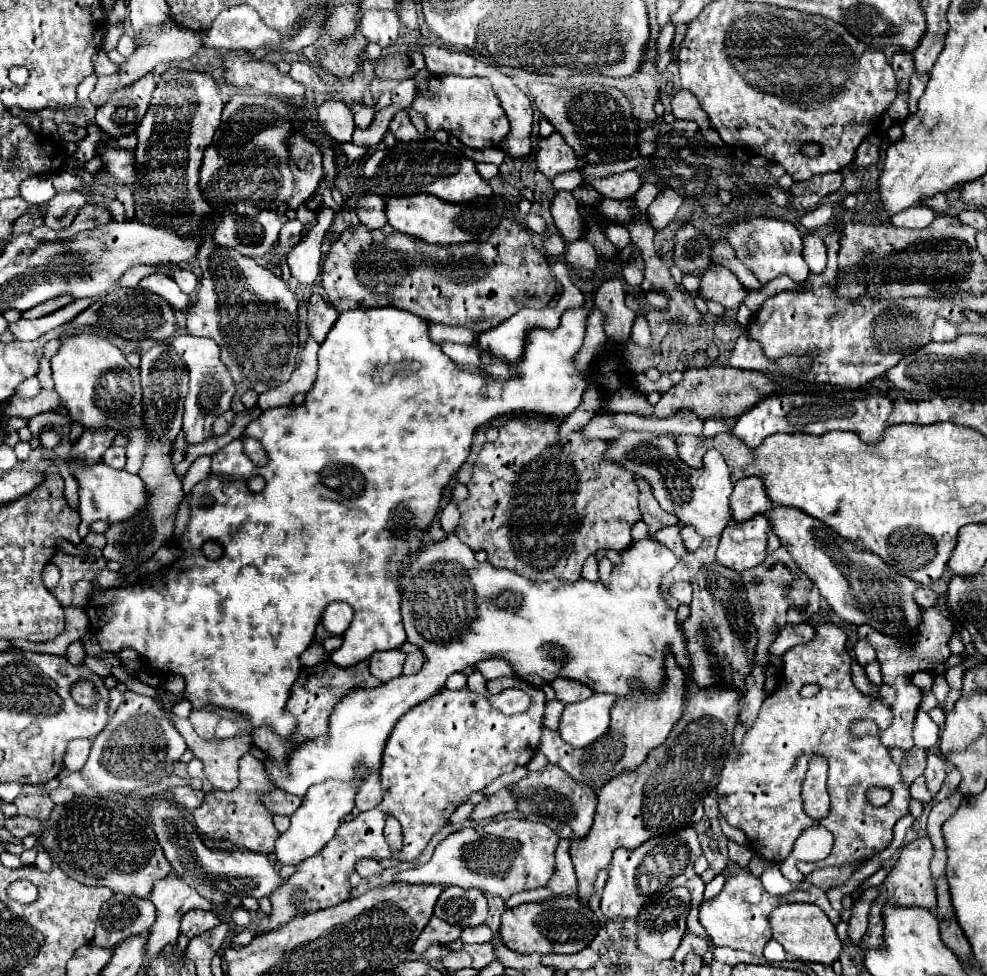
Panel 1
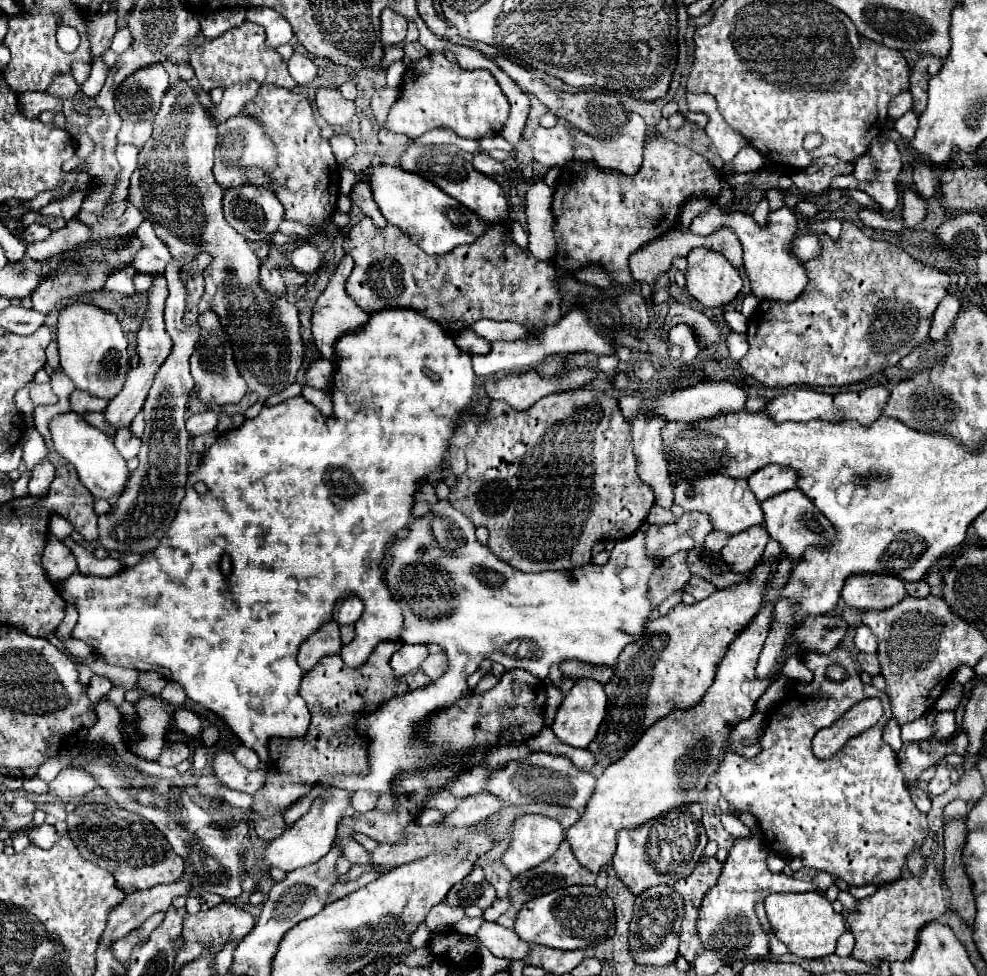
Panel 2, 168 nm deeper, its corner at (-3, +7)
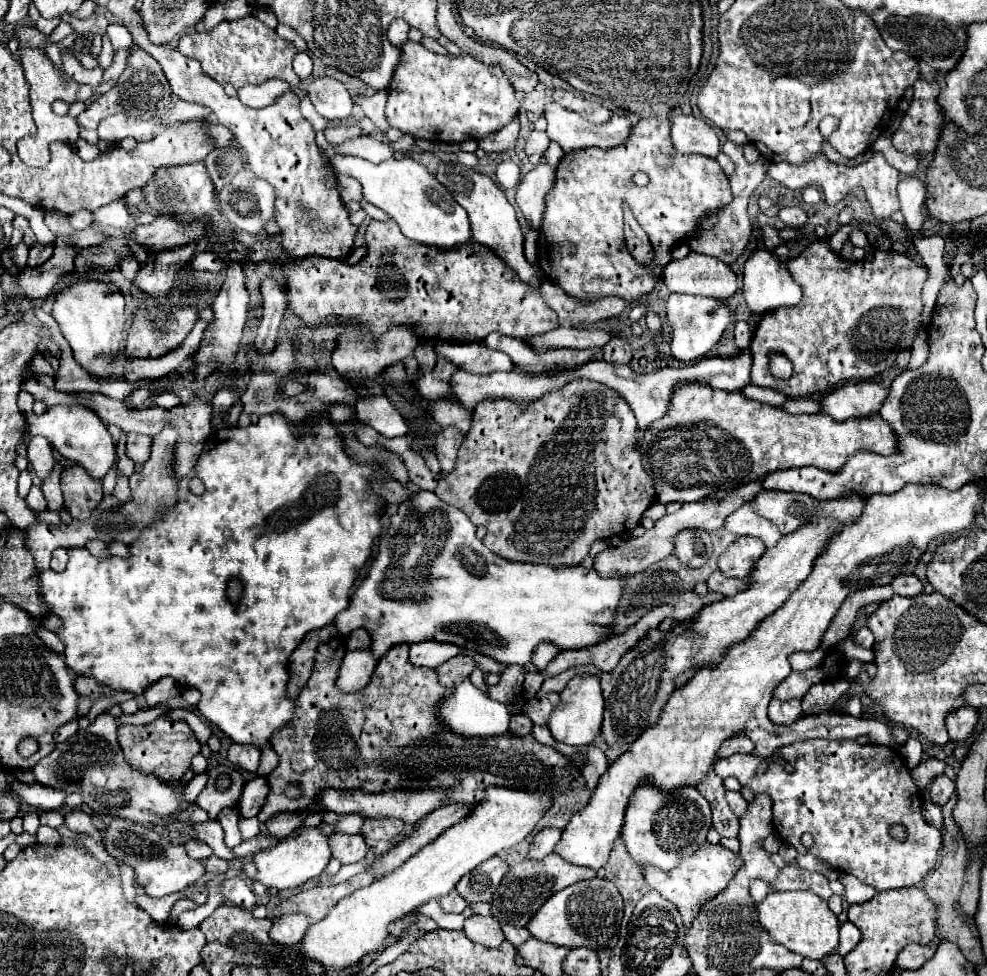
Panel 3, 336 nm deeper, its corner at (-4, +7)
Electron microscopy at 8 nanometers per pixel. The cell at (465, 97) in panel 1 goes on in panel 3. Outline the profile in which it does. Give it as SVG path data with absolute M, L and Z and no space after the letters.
M407 40L401 46L401 60L387 88L387 120L413 138L433 142L479 140L501 130L519 112L519 98L507 76L497 66L487 66L469 54L443 56L419 42Z

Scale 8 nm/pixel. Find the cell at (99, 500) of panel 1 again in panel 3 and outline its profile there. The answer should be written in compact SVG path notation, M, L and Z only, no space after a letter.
M71 404L71 406L47 408L45 414L27 418L27 428L29 428L31 436L35 436L35 434L45 436L63 458L81 464L93 478L103 478L117 462L117 452L115 452L111 434L107 432L107 428L99 420L99 416L87 406Z

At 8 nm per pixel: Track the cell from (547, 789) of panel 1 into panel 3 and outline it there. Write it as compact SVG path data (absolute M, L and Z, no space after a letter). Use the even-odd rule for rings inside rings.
M331 638L329 642L319 644L317 652L315 652L313 674L311 674L311 678L307 680L307 684L303 686L301 694L297 696L297 720L291 720L291 724L285 724L283 728L279 728L279 732L273 732L273 736L271 736L271 740L269 740L271 746L275 748L275 752L279 754L281 764L267 776L271 792L269 792L269 796L267 796L267 800L265 800L263 808L261 808L261 812L257 814L257 818L259 818L261 822L269 820L269 818L275 816L277 812L305 812L305 808L317 810L317 804L321 802L321 792L327 790L327 788L335 788L335 790L363 790L363 792L369 792L369 794L373 794L373 792L375 792L375 794L377 794L377 792L387 792L387 790L399 790L399 788L401 788L401 790L431 790L431 788L435 788L435 790L445 790L447 796L449 796L449 800L453 800L453 802L477 804L477 802L483 800L483 788L485 788L487 784L493 784L493 786L507 786L507 788L523 788L523 790L539 790L539 792L551 792L553 796L559 796L559 794L565 794L565 792L573 790L573 788L575 788L575 782L581 778L581 774L579 774L577 770L573 770L573 768L567 766L567 758L565 758L559 750L555 750L555 748L551 748L551 746L545 746L545 744L539 744L537 740L533 740L531 734L527 734L527 736L515 736L515 734L511 734L511 732L505 732L505 734L501 734L501 736L463 736L463 734L455 734L455 732L451 732L447 726L443 726L441 720L437 718L435 706L437 706L441 700L445 700L445 696L451 696L453 690L443 688L443 686L437 682L435 670L431 670L431 668L417 668L417 666L409 664L409 644L393 646L393 648L379 660L379 666L377 666L377 670L375 670L375 674L373 674L373 678L371 678L371 682L367 684L365 690L361 690L361 692L357 692L357 694L351 694L351 696L339 694L339 690L337 690L337 686L335 686L335 678L337 678L337 674L339 674L340 664L346 651L347 648L342 638ZM295 780L301 784L301 790L303 790L303 798L301 798L301 800L289 800L289 798L283 796L285 788L289 786L289 782L295 782Z

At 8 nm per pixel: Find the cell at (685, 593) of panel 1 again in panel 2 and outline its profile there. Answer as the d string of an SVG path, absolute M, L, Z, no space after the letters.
M690 576L690 582L684 586L682 592L692 594L696 598L696 602L700 602L700 600L708 598L712 592L716 592L716 588L712 584L708 584L706 580L702 580L700 576Z

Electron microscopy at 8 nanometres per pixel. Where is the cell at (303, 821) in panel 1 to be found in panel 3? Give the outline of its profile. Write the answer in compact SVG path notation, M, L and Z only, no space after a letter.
M303 828L303 834L297 838L285 838L277 846L271 846L267 850L255 852L253 862L257 866L257 874L253 880L261 882L267 890L285 890L303 886L307 880L319 876L331 860L331 848L327 844L327 836L319 832L319 828Z

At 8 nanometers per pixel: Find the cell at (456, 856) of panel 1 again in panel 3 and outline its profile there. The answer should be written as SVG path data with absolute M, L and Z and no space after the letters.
M543 828L541 832L535 834L527 858L531 858L531 860L545 858L547 854L553 852L555 844L559 842L559 838L561 838L561 830L557 830L557 828Z

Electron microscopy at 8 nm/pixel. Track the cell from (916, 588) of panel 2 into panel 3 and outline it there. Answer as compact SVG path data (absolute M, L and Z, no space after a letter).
M903 574L891 582L891 588L901 596L917 596L923 592L923 582L915 574Z

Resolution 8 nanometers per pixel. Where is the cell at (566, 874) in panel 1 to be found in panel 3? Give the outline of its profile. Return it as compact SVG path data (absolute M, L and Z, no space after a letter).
M555 852L545 856L543 860L521 860L519 864L515 864L513 868L509 868L509 872L503 876L497 892L493 892L493 900L491 900L491 916L499 918L501 922L507 922L511 926L517 928L527 928L529 920L533 918L533 914L559 890L581 882L581 880L591 880L595 878L597 872L591 868L583 868L583 866L575 866L565 862L561 856L557 856Z

